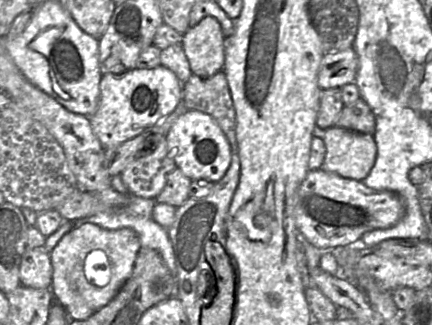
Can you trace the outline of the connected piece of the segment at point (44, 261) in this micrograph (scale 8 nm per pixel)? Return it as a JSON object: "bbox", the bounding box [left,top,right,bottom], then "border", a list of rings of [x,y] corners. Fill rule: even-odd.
{"bbox":[19,247,52,289],"border":[[[42,247],[28,248],[21,259],[19,278],[23,286],[35,289],[47,288],[52,280],[50,254]]]}

